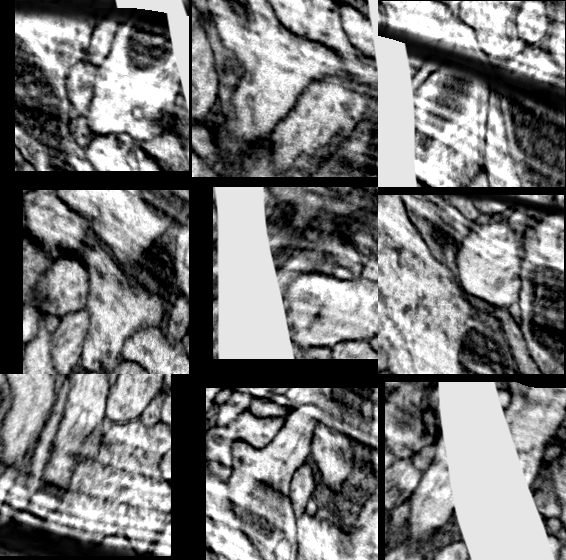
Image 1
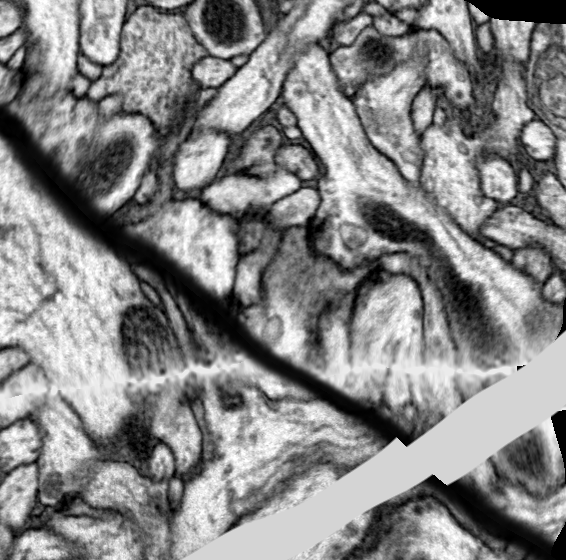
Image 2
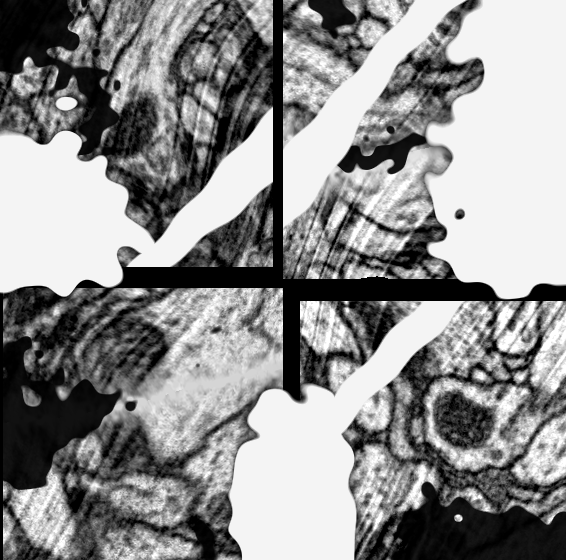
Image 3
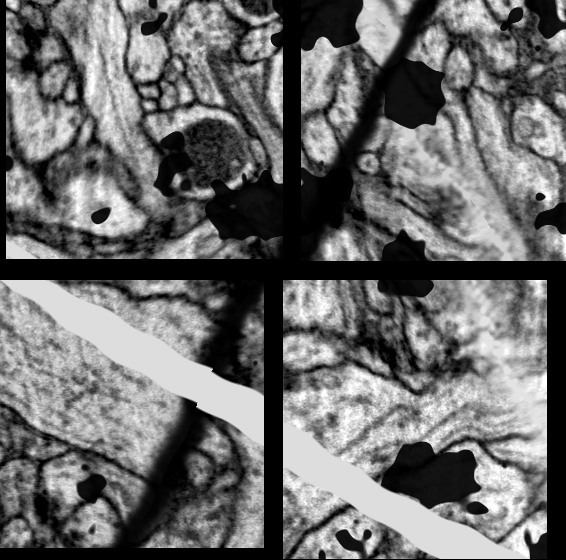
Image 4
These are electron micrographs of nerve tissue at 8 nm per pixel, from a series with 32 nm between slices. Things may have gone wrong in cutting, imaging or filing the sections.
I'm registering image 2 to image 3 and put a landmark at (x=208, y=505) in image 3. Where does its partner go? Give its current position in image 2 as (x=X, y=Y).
(x=62, y=481)

